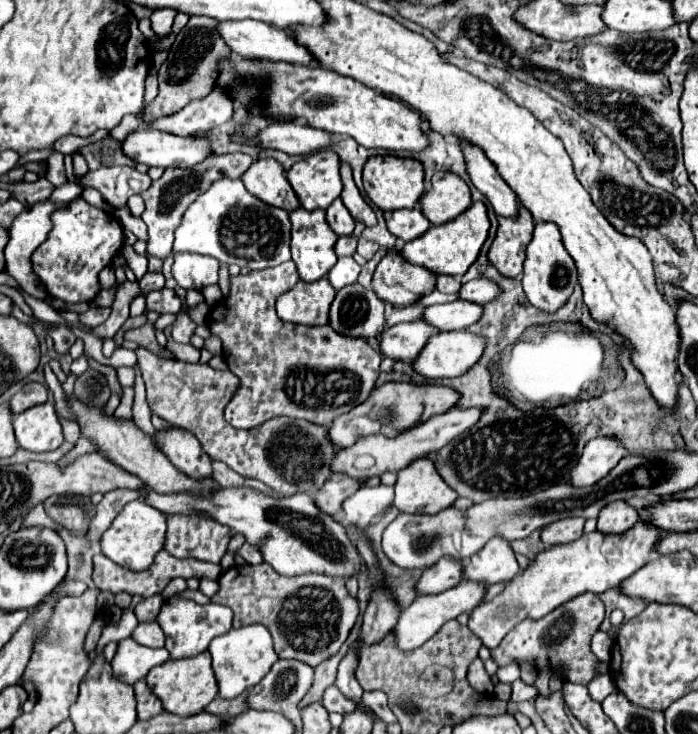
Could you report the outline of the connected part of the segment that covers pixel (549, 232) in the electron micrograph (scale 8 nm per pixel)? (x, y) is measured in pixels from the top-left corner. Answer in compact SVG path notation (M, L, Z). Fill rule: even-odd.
M539 222L533 230L533 238L525 252L527 252L527 256L523 262L523 276L521 276L525 294L533 306L547 310L547 312L555 312L557 308L561 308L567 302L567 298L573 292L573 286L577 284L575 260L565 250L557 224Z

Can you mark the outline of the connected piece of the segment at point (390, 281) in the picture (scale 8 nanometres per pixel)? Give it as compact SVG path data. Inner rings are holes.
M387 254L373 274L373 290L391 306L411 306L435 290L435 280L433 272L401 260L399 254Z

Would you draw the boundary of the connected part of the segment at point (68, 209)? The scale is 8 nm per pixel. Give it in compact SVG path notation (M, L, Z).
M75 198L67 204L59 204L51 214L51 222L53 222L53 230L49 232L47 240L31 256L33 272L43 282L49 296L65 298L65 302L69 302L69 304L91 302L99 292L99 278L97 278L99 272L111 262L111 258L123 246L123 226L119 222L115 222L115 218L109 212L87 204L83 198Z

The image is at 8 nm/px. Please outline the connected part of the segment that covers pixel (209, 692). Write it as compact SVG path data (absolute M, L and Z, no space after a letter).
M201 652L195 658L181 658L181 660L167 660L161 666L155 666L147 674L147 686L153 694L157 694L163 700L163 708L179 714L179 716L191 716L205 710L205 706L217 696L217 682L211 668L211 656L209 652Z

